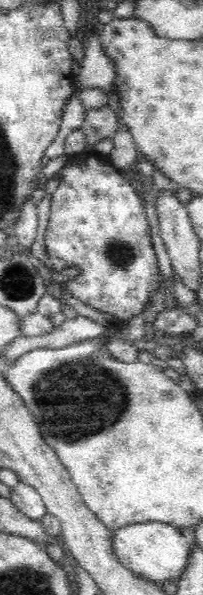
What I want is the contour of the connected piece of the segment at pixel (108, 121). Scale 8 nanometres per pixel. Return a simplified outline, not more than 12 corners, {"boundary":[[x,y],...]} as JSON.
{"boundary":[[109,106],[88,109],[82,129],[87,136],[83,151],[117,131],[117,118]]}

